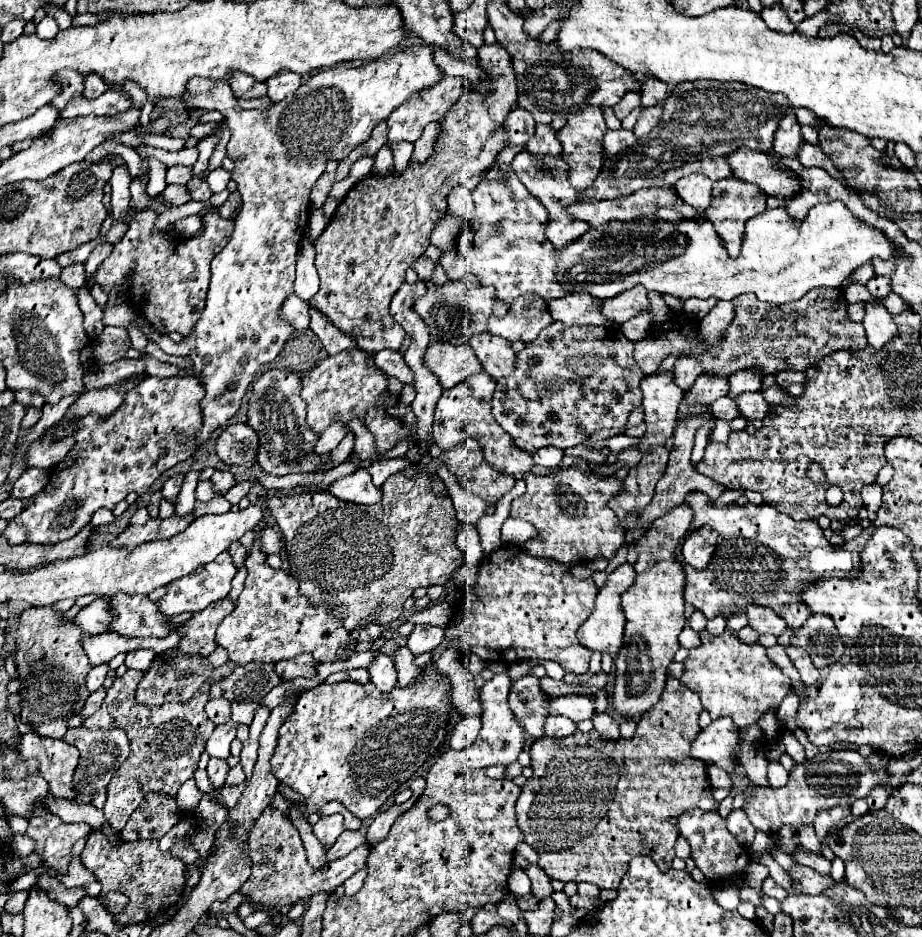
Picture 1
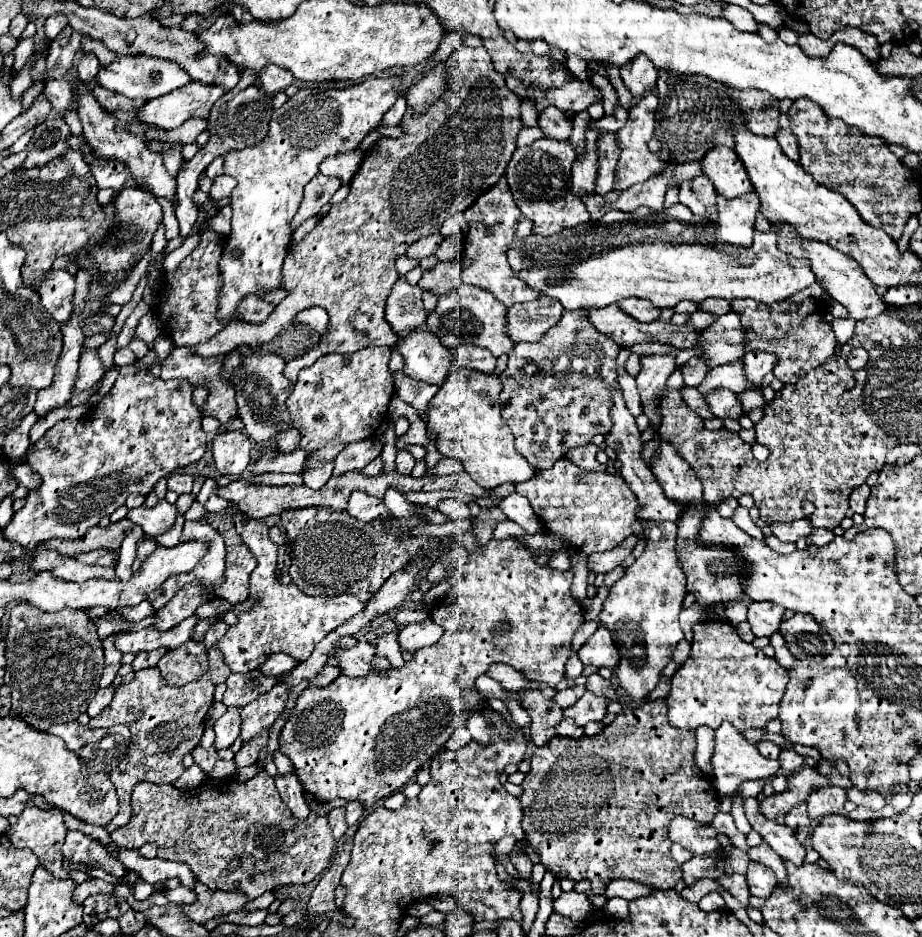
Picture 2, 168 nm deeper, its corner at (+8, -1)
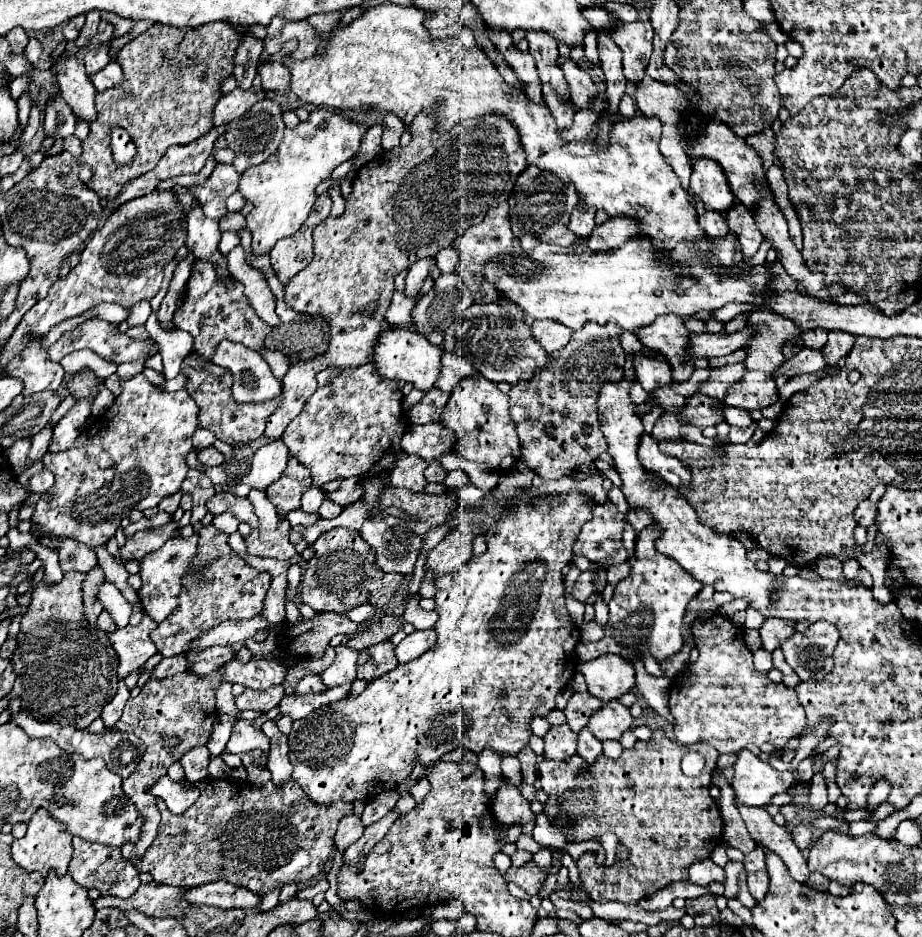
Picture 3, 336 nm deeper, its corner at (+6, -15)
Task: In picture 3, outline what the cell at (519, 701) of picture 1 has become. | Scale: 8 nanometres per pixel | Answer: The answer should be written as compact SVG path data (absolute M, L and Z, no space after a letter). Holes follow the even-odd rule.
M566 723L556 725L544 737L544 743L546 743L544 757L548 757L548 759L568 759L568 757L576 755L576 741L578 741L578 735Z

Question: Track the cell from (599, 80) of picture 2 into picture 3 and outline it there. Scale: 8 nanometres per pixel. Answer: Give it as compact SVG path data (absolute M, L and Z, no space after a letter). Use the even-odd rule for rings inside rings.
M558 57L558 67L564 73L564 81L568 83L572 101L576 107L590 107L594 97L596 97L596 85L590 81L588 73L580 69L572 59Z

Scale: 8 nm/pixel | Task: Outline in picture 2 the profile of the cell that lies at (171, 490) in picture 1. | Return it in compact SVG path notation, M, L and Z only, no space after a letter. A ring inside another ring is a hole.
M174 473L168 477L168 489L182 495L182 493L190 493L192 491L192 475L182 475L182 473Z

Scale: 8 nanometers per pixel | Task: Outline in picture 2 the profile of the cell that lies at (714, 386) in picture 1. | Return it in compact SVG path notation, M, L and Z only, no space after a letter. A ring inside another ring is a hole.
M740 361L718 365L706 373L706 379L696 387L700 393L710 393L714 389L730 389L734 393L744 391L744 373Z

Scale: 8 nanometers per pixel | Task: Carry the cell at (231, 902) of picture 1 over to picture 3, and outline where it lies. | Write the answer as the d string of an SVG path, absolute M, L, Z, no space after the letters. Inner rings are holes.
M206 778L195 786L201 791L200 797L190 809L186 809L180 815L170 813L162 799L156 801L162 813L158 835L146 851L146 855L138 859L138 863L134 863L140 873L150 873L156 883L176 887L198 887L202 883L224 879L234 885L246 887L258 895L266 895L274 887L282 887L286 883L310 887L324 877L326 863L330 861L334 851L334 835L340 819L352 813L352 803L314 803L296 781L286 781L282 785L268 781L262 787L252 787L246 781Z

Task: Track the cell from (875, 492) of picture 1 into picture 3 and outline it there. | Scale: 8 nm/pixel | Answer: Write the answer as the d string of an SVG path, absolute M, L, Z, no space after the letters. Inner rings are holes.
M862 501L860 505L858 505L858 509L856 509L856 519L858 519L858 523L862 525L862 527L872 527L874 525L874 521L876 521L876 513L878 513L878 509L876 509L876 505L872 503L872 501Z

